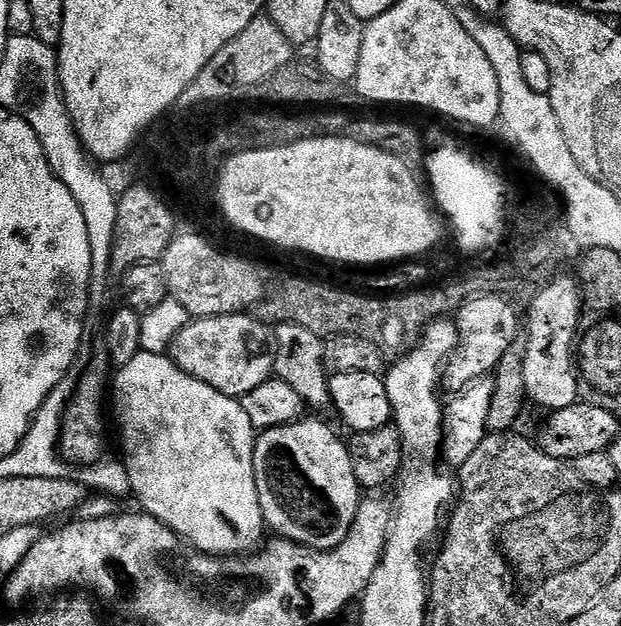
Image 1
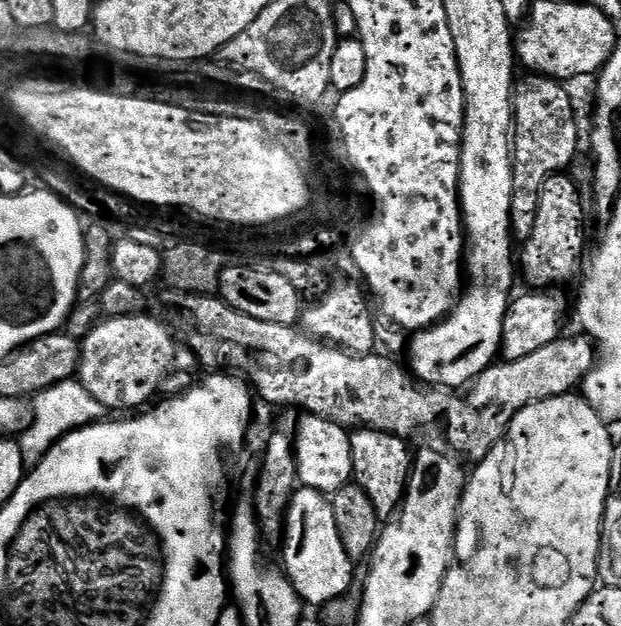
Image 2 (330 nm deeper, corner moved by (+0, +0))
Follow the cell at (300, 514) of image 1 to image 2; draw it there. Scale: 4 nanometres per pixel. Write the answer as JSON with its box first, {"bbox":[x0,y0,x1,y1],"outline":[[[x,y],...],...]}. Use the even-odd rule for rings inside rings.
{"bbox":[283,487,354,606],"outline":[[[297,487],[284,518],[283,544],[283,571],[305,605],[323,606],[330,602],[330,598],[346,594],[348,587],[354,583],[354,561],[346,554],[346,546],[342,544],[342,534],[334,518],[332,501],[325,493],[313,488]]]}

